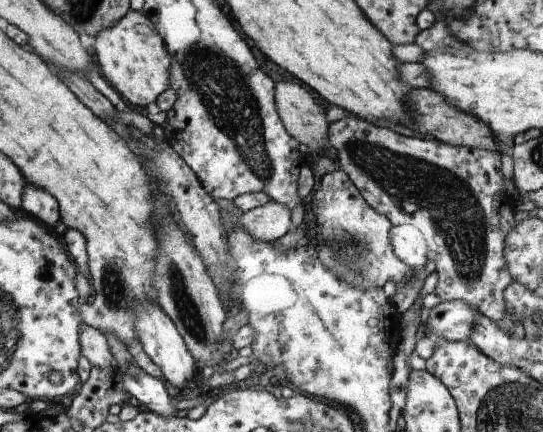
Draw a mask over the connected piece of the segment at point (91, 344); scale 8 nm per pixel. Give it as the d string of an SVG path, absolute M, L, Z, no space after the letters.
M83 323L80 332L81 353L93 366L107 368L116 366L116 360L109 347L106 336L99 329Z

